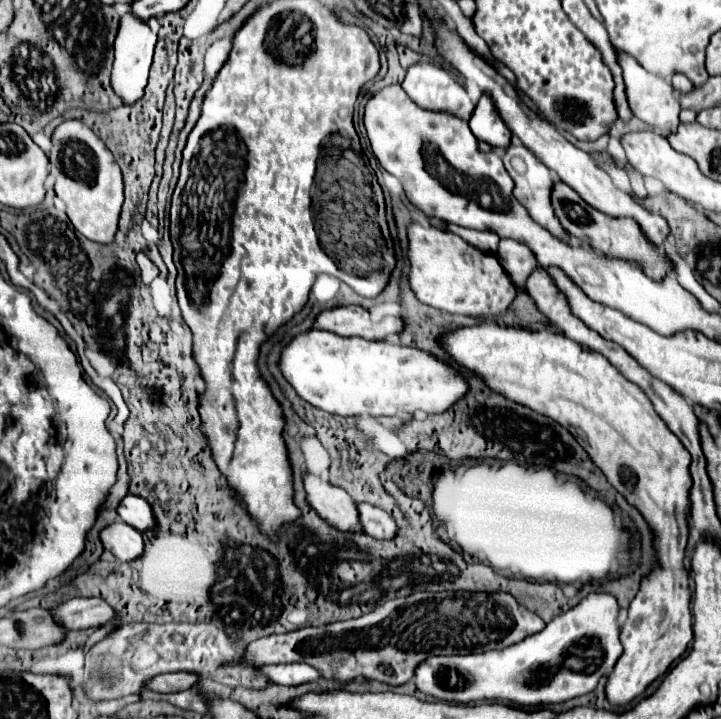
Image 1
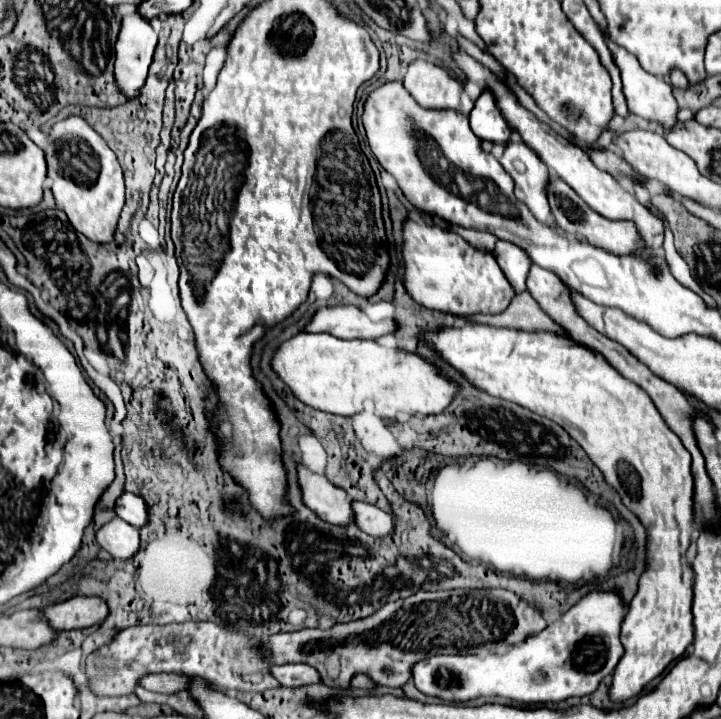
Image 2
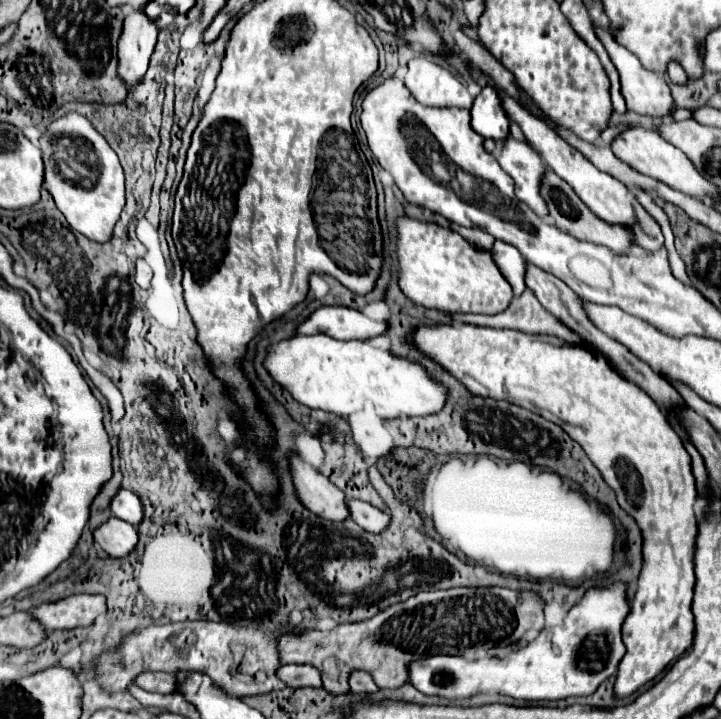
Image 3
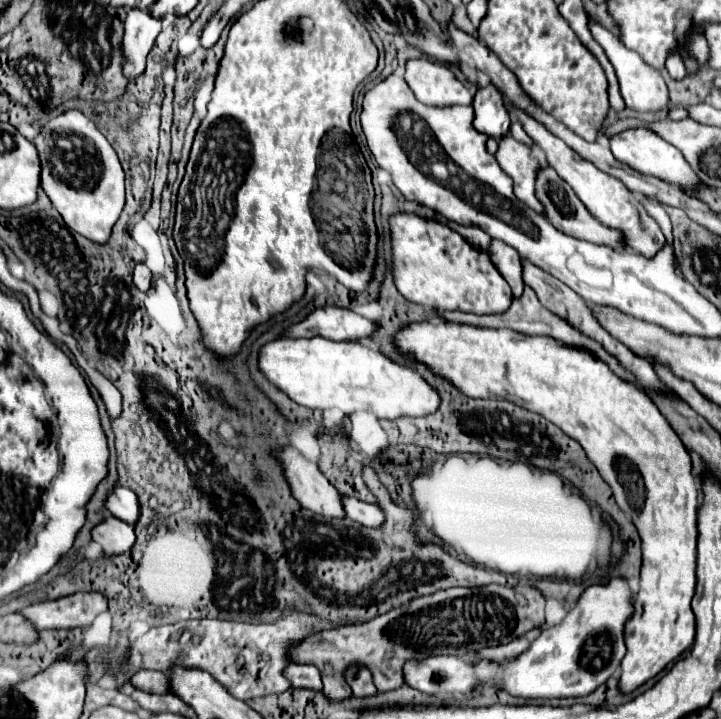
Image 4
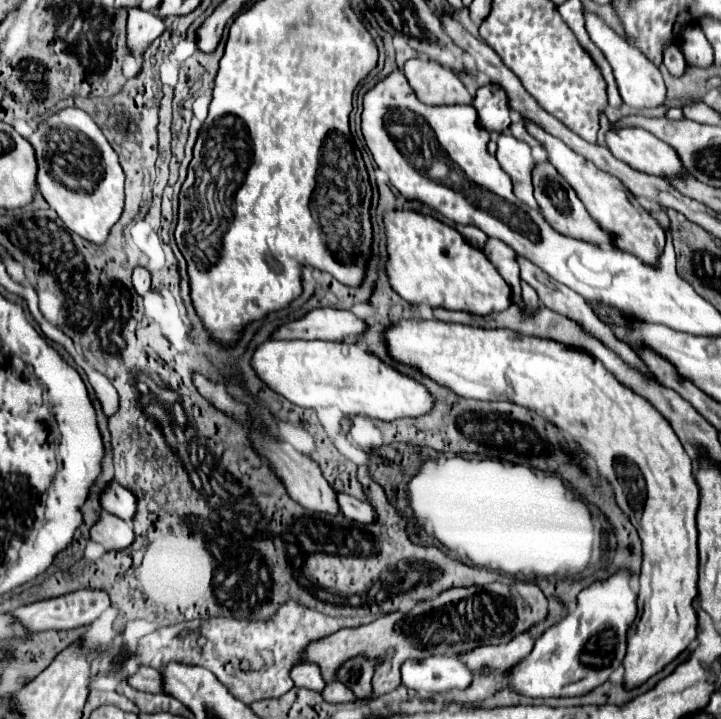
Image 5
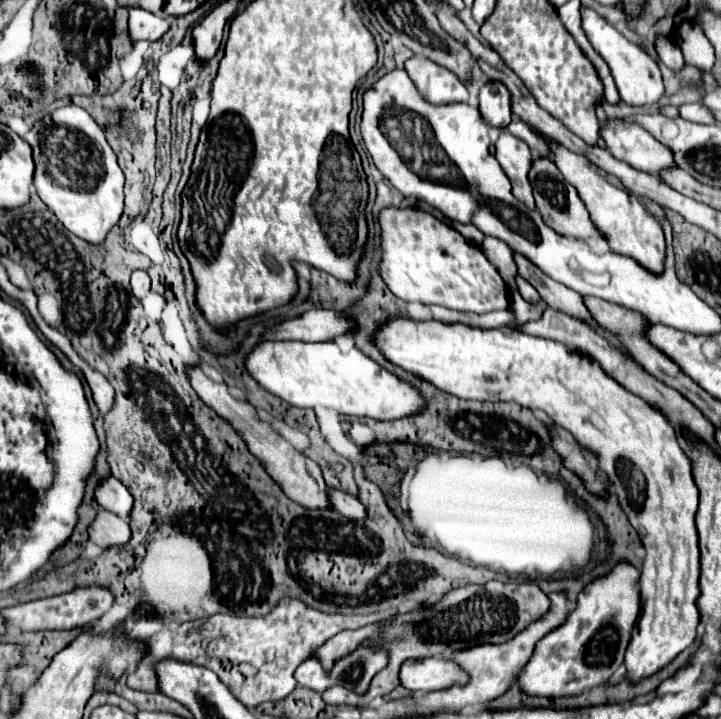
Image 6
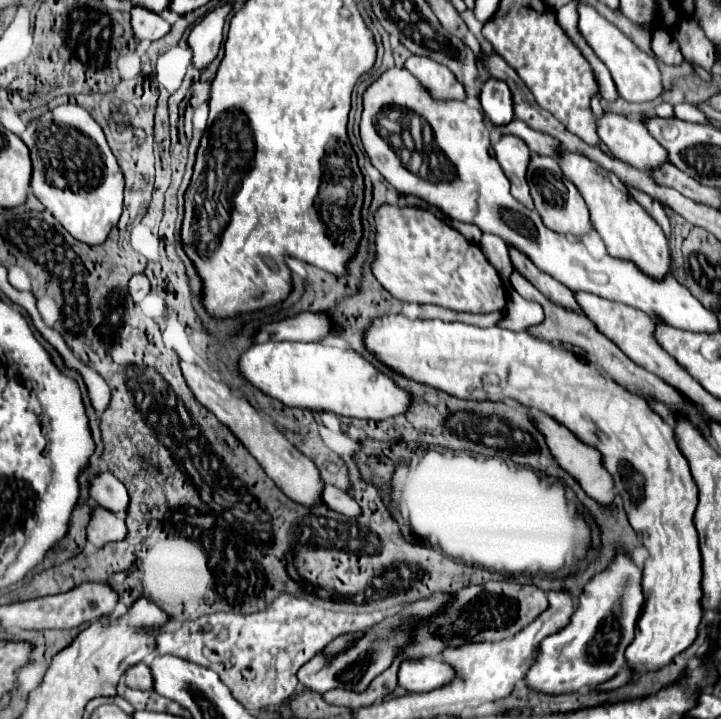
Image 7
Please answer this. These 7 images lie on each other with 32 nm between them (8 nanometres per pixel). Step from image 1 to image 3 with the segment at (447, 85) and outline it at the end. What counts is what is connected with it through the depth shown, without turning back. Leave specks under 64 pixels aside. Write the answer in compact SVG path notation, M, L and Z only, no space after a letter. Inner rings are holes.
M424 58L410 60L404 82L408 90L412 90L412 96L424 106L438 106L438 108L472 106L472 96L468 94L466 86L450 70L430 60Z

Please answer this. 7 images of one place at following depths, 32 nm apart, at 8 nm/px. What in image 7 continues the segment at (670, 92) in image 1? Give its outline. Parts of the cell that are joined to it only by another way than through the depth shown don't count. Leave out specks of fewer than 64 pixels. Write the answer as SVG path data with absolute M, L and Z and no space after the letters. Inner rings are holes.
M578 2L578 30L588 42L588 46L596 52L596 56L606 64L616 82L618 94L628 102L650 102L654 100L664 88L660 80L660 70L656 60L642 52L630 38L626 38L614 24L610 24L604 16L600 16L592 6Z

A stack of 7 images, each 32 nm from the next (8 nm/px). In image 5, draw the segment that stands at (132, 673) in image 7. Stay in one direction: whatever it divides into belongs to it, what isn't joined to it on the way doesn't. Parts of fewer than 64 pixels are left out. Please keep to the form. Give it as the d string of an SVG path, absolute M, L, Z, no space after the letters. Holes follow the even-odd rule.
M140 666L136 674L128 676L128 684L136 690L142 690L142 692L152 692L152 694L158 694L162 692L162 684L160 684L160 672L150 668L150 666Z

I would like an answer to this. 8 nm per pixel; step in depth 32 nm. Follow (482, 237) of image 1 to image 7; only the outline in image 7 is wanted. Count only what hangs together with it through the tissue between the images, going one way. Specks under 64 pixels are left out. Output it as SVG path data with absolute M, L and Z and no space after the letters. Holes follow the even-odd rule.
M452 220L450 226L456 228L456 230L460 230L460 232L462 232L468 240L472 240L474 244L478 244L480 238L482 238L482 230L480 230L476 224L466 224L466 222L456 222L456 220Z

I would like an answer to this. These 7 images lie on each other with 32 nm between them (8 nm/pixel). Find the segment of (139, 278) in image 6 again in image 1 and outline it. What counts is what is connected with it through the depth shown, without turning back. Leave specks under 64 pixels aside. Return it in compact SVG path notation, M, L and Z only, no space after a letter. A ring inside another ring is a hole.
M140 252L140 254L136 256L136 262L138 262L138 266L140 266L140 278L142 278L142 282L148 286L148 284L154 280L154 276L158 274L158 268L150 262L150 258L148 258L144 252Z

